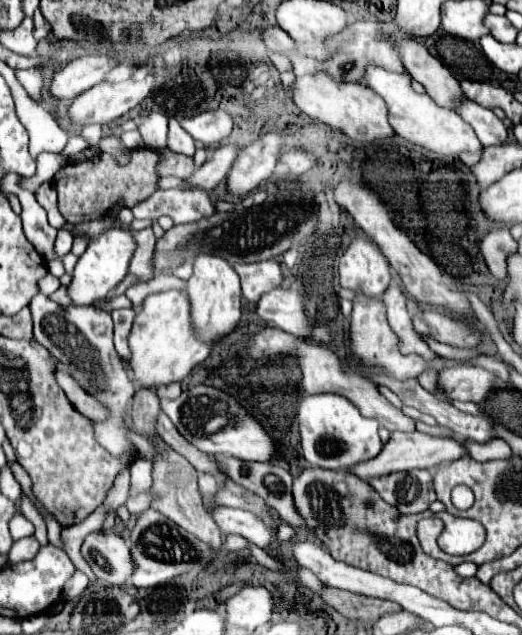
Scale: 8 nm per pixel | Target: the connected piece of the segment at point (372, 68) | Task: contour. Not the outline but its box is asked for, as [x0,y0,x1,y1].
[364,64,482,156]

